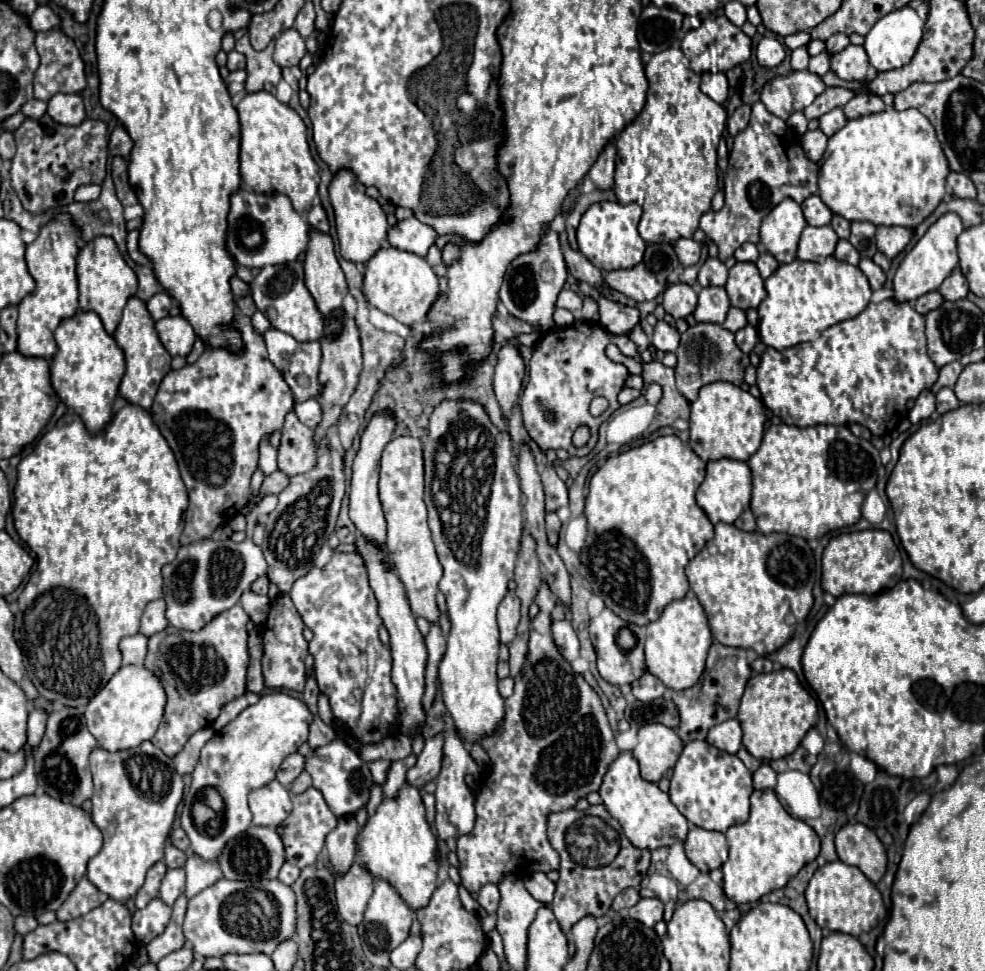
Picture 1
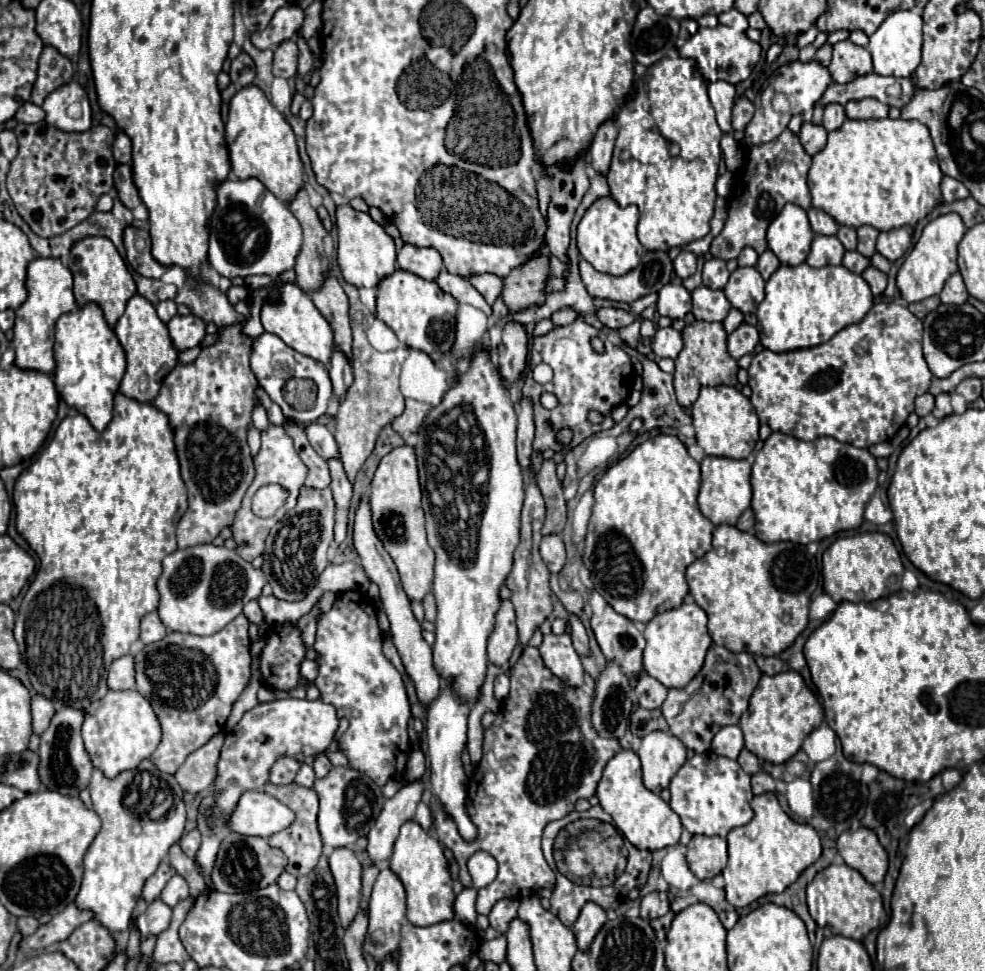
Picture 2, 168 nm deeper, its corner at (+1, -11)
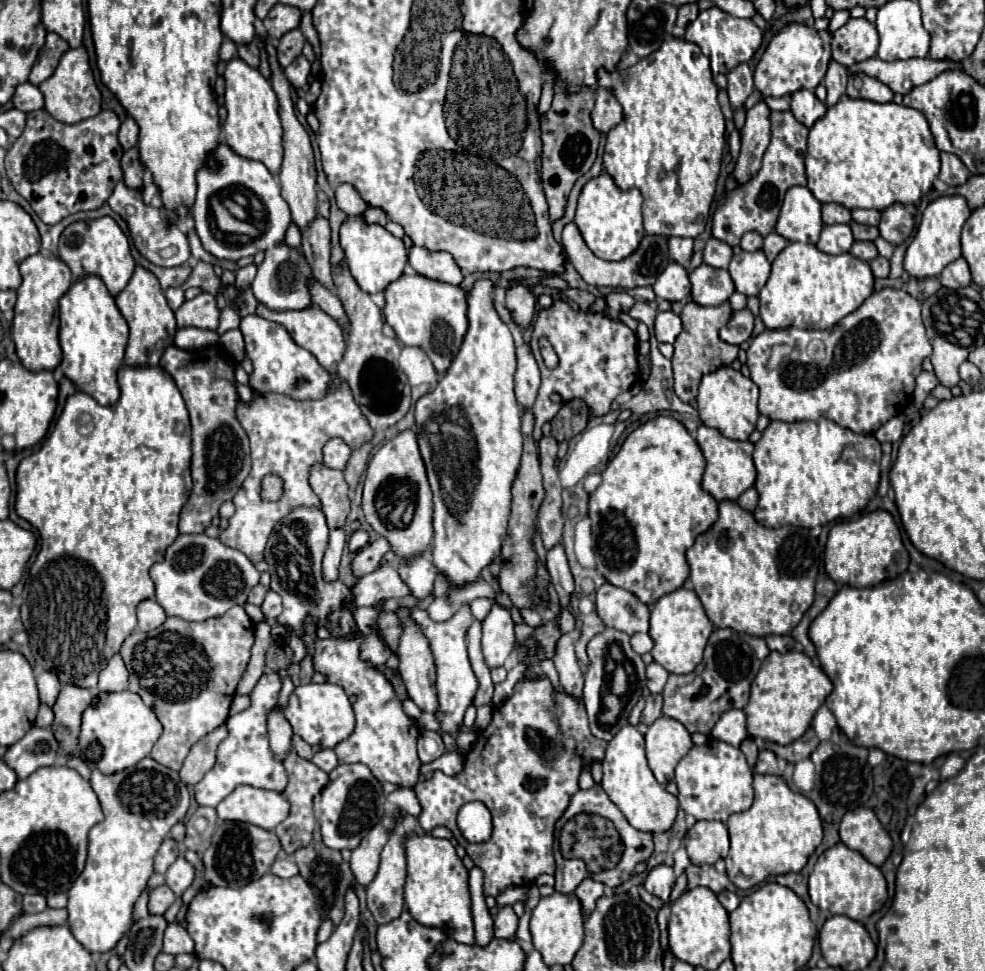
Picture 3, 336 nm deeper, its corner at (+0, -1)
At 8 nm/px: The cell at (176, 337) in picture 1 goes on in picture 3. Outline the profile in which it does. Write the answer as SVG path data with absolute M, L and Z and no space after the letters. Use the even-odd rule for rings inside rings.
M201 293L191 301L185 301L177 311L177 327L199 327L215 331L219 327L219 307L211 293Z

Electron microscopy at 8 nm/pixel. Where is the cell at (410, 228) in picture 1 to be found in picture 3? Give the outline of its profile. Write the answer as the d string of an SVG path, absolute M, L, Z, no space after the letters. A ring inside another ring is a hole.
M413 247L409 251L409 265L423 277L433 281L443 281L459 285L463 281L461 269L455 265L453 257L443 251L429 251L425 247Z

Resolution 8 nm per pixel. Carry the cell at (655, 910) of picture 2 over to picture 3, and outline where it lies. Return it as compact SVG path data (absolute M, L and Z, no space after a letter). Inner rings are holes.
M657 865L647 873L645 889L649 893L661 897L663 901L669 901L673 885L675 885L675 871L669 865Z

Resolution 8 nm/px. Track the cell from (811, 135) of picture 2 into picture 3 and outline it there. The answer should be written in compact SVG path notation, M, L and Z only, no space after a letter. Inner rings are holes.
M799 89L795 93L791 93L791 113L795 115L797 121L801 121L803 125L811 127L817 119L821 119L825 115L827 107L825 103L821 103L813 91L809 89Z

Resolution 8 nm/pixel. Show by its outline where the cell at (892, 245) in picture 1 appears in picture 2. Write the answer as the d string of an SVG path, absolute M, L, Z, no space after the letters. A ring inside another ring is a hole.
M906 227L902 229L892 229L888 233L880 233L878 235L878 243L876 243L876 251L880 255L884 255L890 263L900 259L910 247L910 231Z

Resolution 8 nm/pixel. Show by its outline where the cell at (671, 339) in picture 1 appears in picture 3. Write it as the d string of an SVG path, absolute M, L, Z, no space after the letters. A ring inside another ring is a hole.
M659 311L655 317L655 337L661 343L673 343L681 333L681 317L673 311Z

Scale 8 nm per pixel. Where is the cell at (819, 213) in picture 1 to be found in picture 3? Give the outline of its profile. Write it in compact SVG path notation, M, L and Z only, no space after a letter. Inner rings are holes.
M825 203L823 205L823 221L831 223L851 223L851 211L839 203Z

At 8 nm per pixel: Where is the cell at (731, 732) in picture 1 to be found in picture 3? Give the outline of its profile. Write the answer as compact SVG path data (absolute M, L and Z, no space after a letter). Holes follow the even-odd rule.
M731 709L723 713L723 717L715 723L711 735L719 741L739 747L739 743L749 737L747 727L745 727L745 713L741 709Z

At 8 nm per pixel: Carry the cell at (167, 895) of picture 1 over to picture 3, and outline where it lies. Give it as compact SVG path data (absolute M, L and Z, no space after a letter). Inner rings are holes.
M179 855L177 861L165 873L165 883L177 897L183 895L183 891L193 883L193 879L195 879L195 869L183 855Z

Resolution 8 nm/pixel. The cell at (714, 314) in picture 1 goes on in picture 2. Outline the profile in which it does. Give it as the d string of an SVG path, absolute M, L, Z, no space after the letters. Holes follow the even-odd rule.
M698 287L692 291L692 313L696 321L724 321L732 305L728 303L724 291Z

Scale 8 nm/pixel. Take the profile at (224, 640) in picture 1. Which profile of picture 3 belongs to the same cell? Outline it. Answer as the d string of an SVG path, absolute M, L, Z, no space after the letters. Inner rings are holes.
M241 605L231 607L223 617L211 617L207 621L191 623L181 617L167 617L159 629L153 631L133 631L121 645L119 655L129 671L129 691L137 693L143 703L147 703L163 725L163 733L153 745L151 757L161 765L179 771L191 745L201 737L217 729L227 721L229 705L235 695L235 687L247 669L251 647L255 637L255 625Z

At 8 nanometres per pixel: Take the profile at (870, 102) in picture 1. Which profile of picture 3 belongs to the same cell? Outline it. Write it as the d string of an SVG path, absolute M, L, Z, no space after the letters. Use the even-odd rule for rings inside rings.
M857 73L857 75L853 75L849 79L847 95L853 97L853 99L855 97L869 99L869 101L875 101L875 103L889 103L889 101L893 101L893 91L885 83L873 79L869 75L863 75L863 73Z

